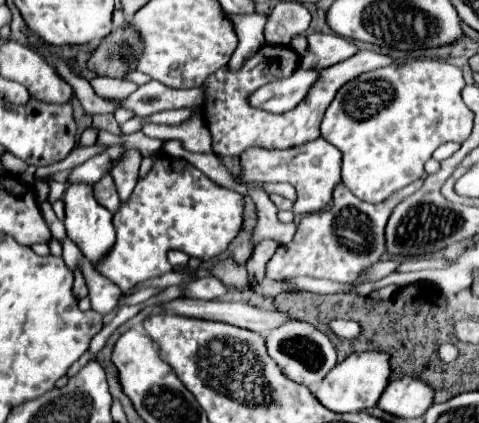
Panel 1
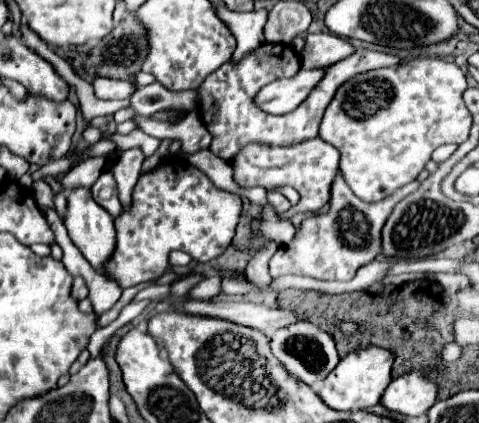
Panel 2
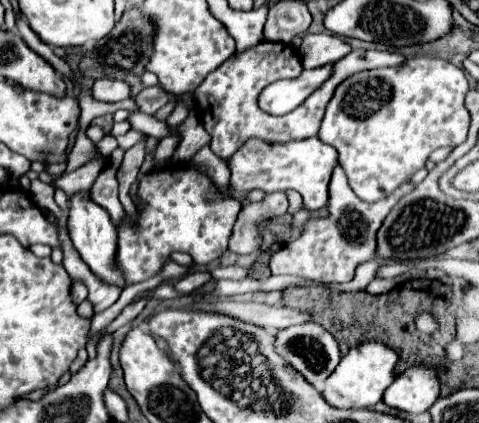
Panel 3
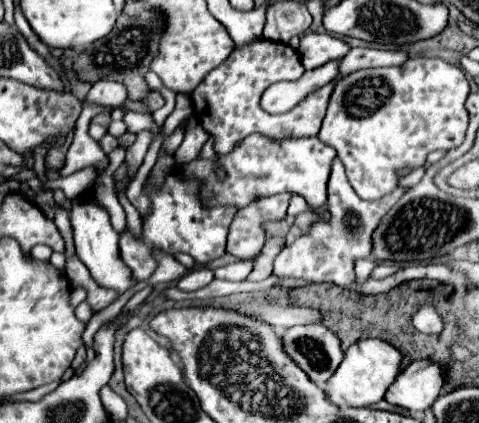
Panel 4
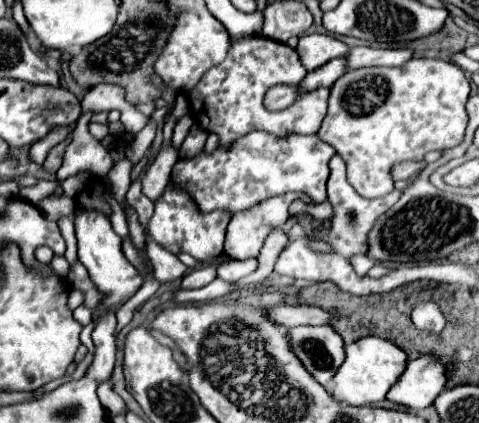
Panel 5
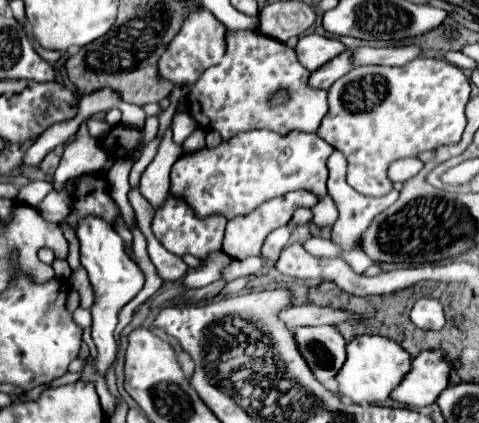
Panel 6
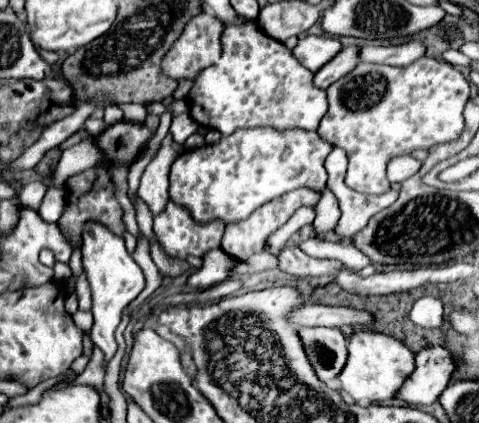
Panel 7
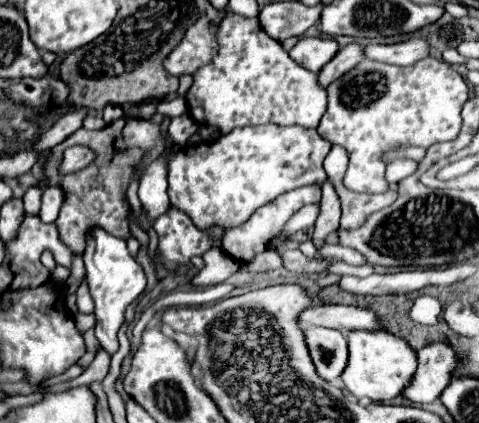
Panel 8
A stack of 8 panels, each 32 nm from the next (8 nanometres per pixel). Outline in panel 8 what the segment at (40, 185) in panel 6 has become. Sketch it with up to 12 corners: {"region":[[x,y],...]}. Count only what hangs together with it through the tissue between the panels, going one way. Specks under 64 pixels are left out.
{"region":[[40,188],[26,190],[24,208],[28,216],[40,210]]}

